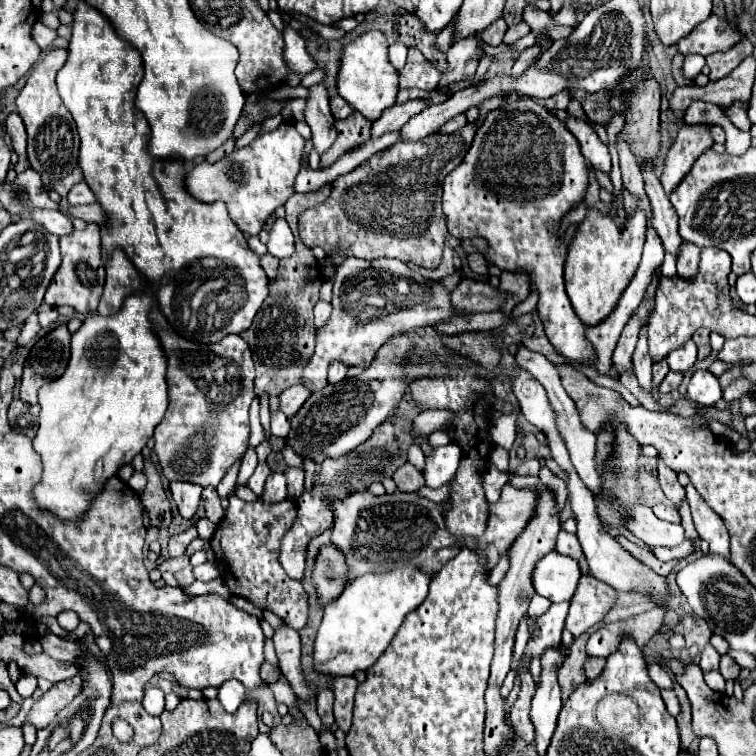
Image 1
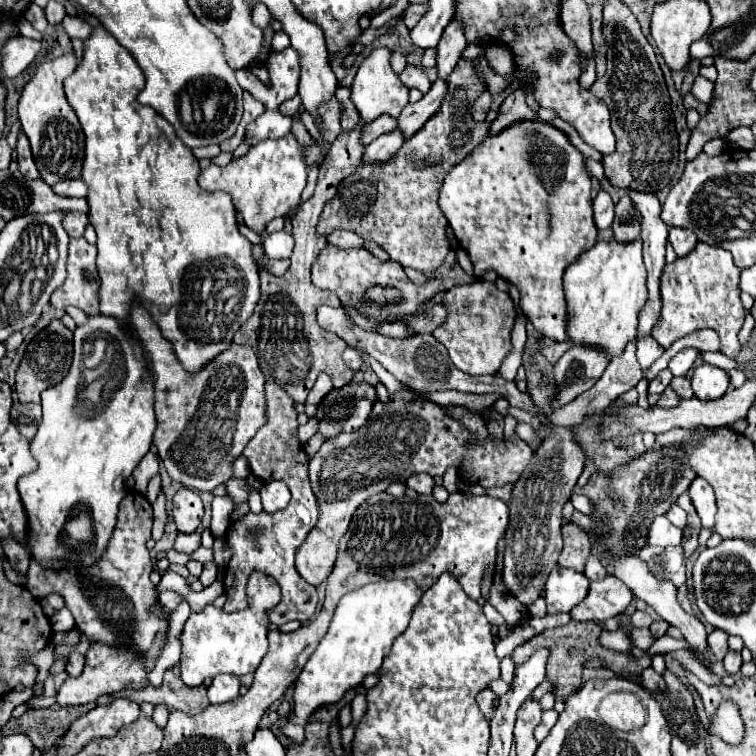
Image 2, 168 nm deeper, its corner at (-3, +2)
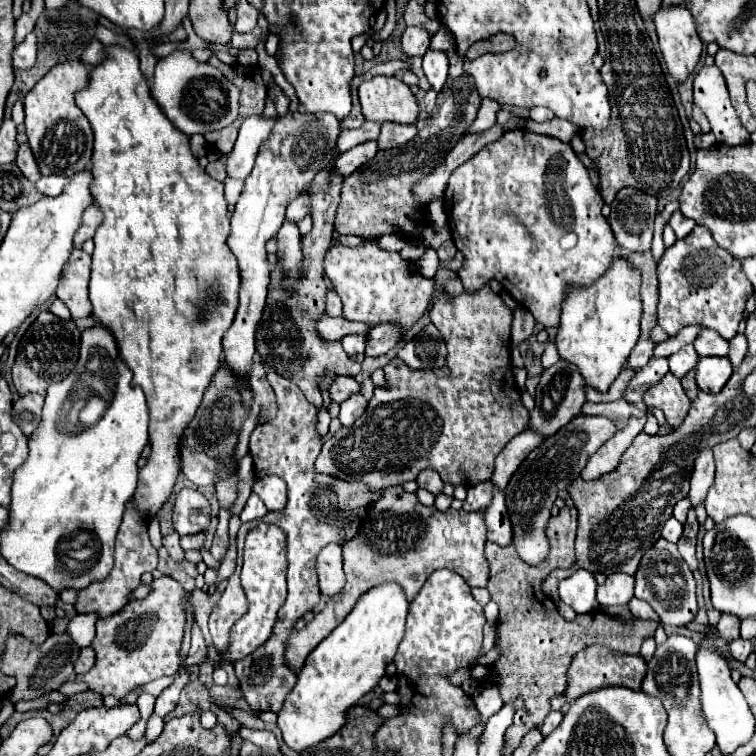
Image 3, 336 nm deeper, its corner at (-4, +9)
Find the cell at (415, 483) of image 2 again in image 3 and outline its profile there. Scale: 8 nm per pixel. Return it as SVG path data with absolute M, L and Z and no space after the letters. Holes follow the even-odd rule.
M420 471L420 475L416 477L416 483L418 483L418 487L424 487L434 495L438 495L442 491L442 479L440 479L440 475L436 475L436 471Z

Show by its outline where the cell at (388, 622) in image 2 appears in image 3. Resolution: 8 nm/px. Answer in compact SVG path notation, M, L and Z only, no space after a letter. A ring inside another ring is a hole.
M380 583L380 587L372 587L364 595L360 595L348 617L308 655L302 671L298 673L294 691L286 697L282 709L278 711L278 729L282 731L282 739L290 749L302 751L310 745L316 745L334 735L344 725L346 711L362 695L366 695L370 689L378 685L380 677L386 671L386 665L396 655L396 647L404 637L406 615L408 599L404 595L404 589L398 583Z

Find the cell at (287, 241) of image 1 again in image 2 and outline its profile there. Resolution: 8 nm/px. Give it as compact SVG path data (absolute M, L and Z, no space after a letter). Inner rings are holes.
M283 230L267 234L265 240L263 240L263 248L265 248L265 254L271 260L275 260L275 258L289 258L291 250L293 250L293 238L291 238L291 234L287 234Z

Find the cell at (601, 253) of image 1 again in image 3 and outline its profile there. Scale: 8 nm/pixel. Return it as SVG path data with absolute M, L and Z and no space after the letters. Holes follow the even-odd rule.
M618 255L612 259L606 273L592 285L568 287L562 303L560 329L556 335L558 353L562 359L578 365L584 381L590 387L608 391L640 337L640 317L640 271L628 263L626 255Z

